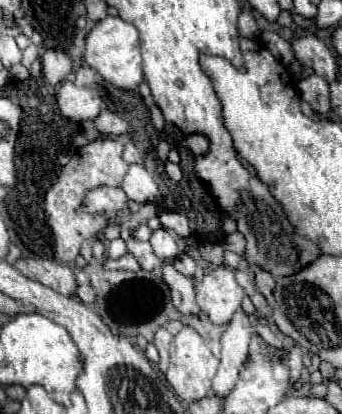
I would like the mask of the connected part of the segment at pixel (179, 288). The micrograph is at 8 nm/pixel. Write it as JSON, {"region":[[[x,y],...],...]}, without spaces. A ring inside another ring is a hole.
{"region":[[[165,263],[163,265],[163,281],[169,285],[171,297],[173,297],[173,305],[175,305],[175,309],[179,313],[183,313],[183,315],[195,315],[199,319],[205,319],[205,315],[201,313],[201,309],[199,309],[199,305],[195,301],[193,279],[177,273],[171,263]]]}

